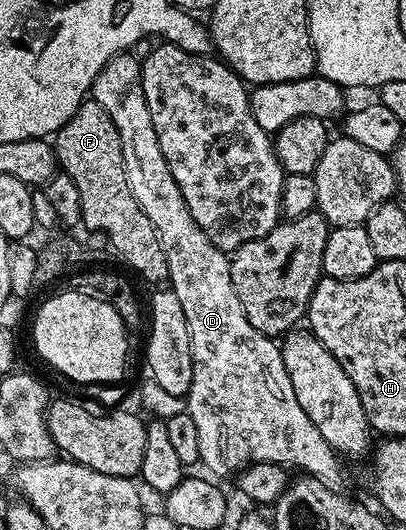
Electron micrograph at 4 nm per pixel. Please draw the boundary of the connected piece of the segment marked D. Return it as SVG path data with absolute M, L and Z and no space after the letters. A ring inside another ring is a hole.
M126 52L109 59L109 63L101 67L97 79L92 83L90 96L101 107L105 107L109 119L113 119L113 126L120 136L121 153L124 156L125 174L129 179L130 190L160 237L161 247L164 248L165 257L168 259L169 288L177 295L181 311L185 311L193 359L193 383L189 383L185 412L193 415L193 423L197 427L202 468L207 468L206 472L212 478L220 479L219 477L227 477L230 473L238 474L249 465L268 461L291 471L299 469L295 471L313 476L333 491L343 493L344 462L340 454L336 453L329 443L325 443L325 439L321 439L321 431L313 427L313 419L309 419L301 403L297 403L297 395L293 395L293 383L289 383L289 371L285 371L282 348L272 338L257 331L253 323L249 323L241 307L241 299L237 299L237 291L233 291L228 254L221 252L209 239L209 235L205 235L205 231L197 227L193 215L189 213L189 207L185 207L181 187L177 187L173 171L169 171L169 163L165 163L165 155L161 155L157 131L153 131L149 103L145 103L140 58L131 56L135 55Z

